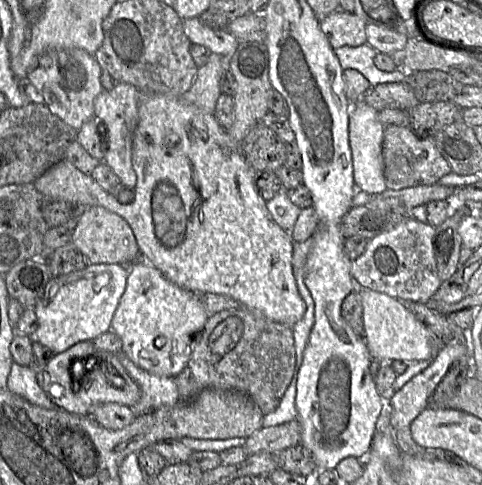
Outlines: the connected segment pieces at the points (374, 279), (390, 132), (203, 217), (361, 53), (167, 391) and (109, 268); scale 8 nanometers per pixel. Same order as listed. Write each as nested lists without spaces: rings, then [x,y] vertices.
[[[405,217],[394,229],[368,241],[366,250],[351,262],[351,276],[359,287],[387,294],[402,302],[428,304],[441,286],[433,250],[435,228]]]
[[[386,126],[383,133],[382,157],[384,161],[384,177],[387,189],[400,190],[414,186],[430,186],[437,184],[440,178],[452,172],[448,162],[438,151],[433,138],[417,136],[409,126]]]
[[[140,94],[138,103],[138,124],[134,132],[132,145],[132,165],[137,175],[137,183],[134,187],[135,199],[130,204],[121,204],[117,198],[107,193],[89,174],[85,174],[77,169],[68,160],[62,159],[50,167],[44,174],[35,180],[34,186],[45,197],[57,200],[63,200],[70,204],[83,204],[86,206],[100,206],[119,215],[131,227],[141,254],[140,260],[146,260],[164,277],[178,287],[196,294],[220,294],[228,296],[237,302],[243,308],[252,310],[259,315],[293,327],[300,321],[306,311],[306,305],[301,298],[296,280],[293,275],[293,240],[290,233],[284,231],[272,218],[266,207],[266,201],[258,193],[253,183],[253,171],[246,163],[239,149],[239,143],[233,141],[227,131],[218,123],[214,114],[208,114],[194,105],[186,102],[182,97],[160,95],[160,94]]]
[[[367,43],[357,47],[342,46],[334,51],[343,70],[359,71],[369,81],[371,87],[407,80],[409,72],[401,68],[393,72],[379,70],[374,64],[374,57],[378,52]]]
[[[122,351],[117,354],[117,357],[140,387],[140,399],[130,407],[135,416],[161,407],[175,406],[181,402],[175,378],[155,375],[139,368]]]
[[[89,264],[83,270],[52,278],[43,298],[33,308],[39,322],[33,341],[59,354],[79,342],[93,341],[110,331],[113,316],[127,287],[128,276],[129,266],[126,265]]]

